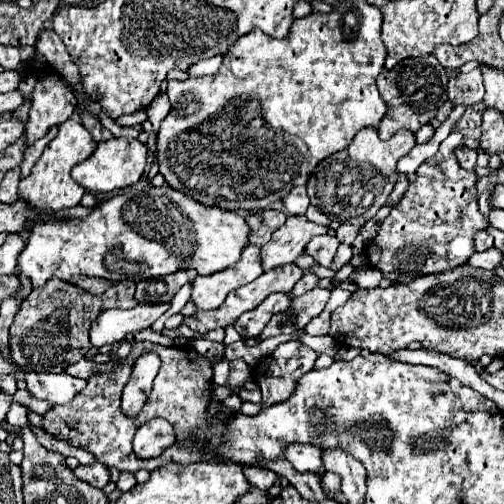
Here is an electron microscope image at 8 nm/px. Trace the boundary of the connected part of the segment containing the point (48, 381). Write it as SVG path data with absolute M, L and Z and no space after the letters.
M26 373L26 387L32 393L32 397L42 397L46 401L52 401L54 405L66 405L74 399L78 391L86 387L84 379L70 377L68 373Z

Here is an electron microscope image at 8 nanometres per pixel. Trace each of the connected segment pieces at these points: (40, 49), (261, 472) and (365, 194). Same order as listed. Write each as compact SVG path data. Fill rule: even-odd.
M44 29L38 35L34 49L36 49L38 55L44 55L48 63L56 65L66 75L68 81L72 81L74 85L80 81L80 75L76 71L76 65L70 61L70 55L68 55L64 43L60 41L60 37L56 37L56 33L52 29Z
M252 465L244 467L244 475L252 483L252 487L260 487L260 489L270 489L278 479L278 475L274 471L252 467Z
M364 127L356 133L354 141L344 151L338 151L316 165L306 183L310 205L314 205L326 217L338 219L340 223L364 225L378 213L378 209L392 193L398 179L396 163L400 157L408 155L412 147L414 135L404 129L394 133L388 141L382 141L376 127Z

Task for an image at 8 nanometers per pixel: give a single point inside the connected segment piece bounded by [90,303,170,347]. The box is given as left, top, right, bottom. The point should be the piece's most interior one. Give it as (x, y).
(110, 327)

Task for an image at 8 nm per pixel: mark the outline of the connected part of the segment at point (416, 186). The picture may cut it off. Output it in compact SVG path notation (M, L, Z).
M450 133L448 139L440 143L440 151L436 157L424 161L416 171L416 181L412 181L402 197L402 201L390 211L390 215L382 221L376 237L366 247L366 263L384 273L386 279L392 283L408 283L416 277L440 273L464 265L474 253L474 233L488 227L488 217L478 209L478 191L476 181L478 177L460 167L454 151L462 147L462 135Z

